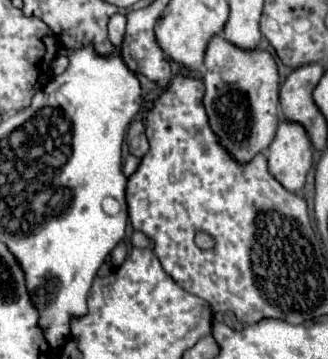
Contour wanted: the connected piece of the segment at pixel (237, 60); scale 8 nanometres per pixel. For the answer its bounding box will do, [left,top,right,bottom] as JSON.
[204,35,278,165]

